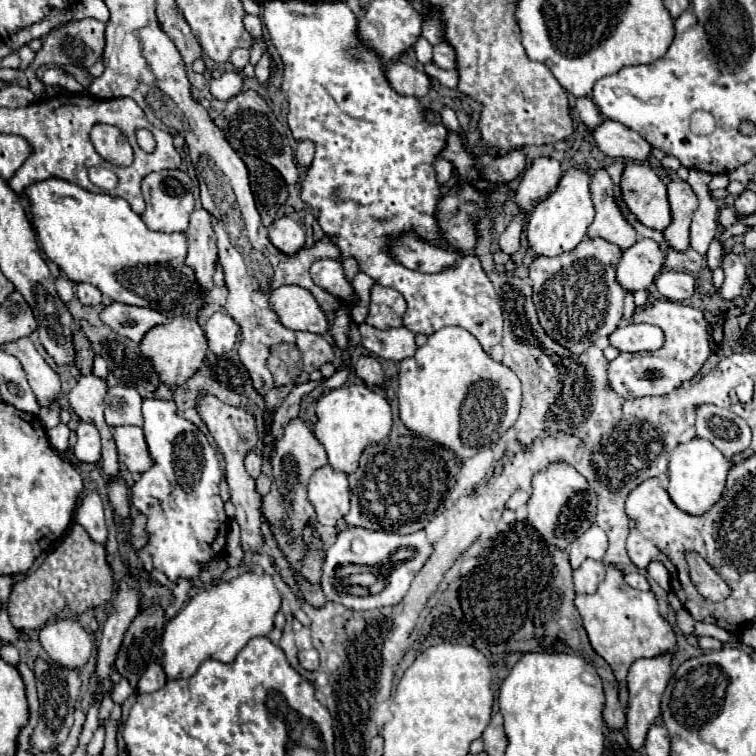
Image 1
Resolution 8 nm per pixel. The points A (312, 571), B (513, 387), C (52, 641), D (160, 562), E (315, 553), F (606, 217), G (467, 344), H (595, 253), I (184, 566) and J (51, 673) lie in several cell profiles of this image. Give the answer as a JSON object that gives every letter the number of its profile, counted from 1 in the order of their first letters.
{"A":1,"B":2,"C":3,"D":4,"E":1,"F":5,"G":2,"H":6,"I":4,"J":7}

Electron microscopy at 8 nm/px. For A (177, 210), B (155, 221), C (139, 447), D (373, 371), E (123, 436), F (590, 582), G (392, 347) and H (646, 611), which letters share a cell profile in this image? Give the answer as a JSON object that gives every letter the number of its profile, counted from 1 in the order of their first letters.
{"A":1,"B":1,"C":2,"D":3,"E":2,"F":4,"G":5,"H":6}

